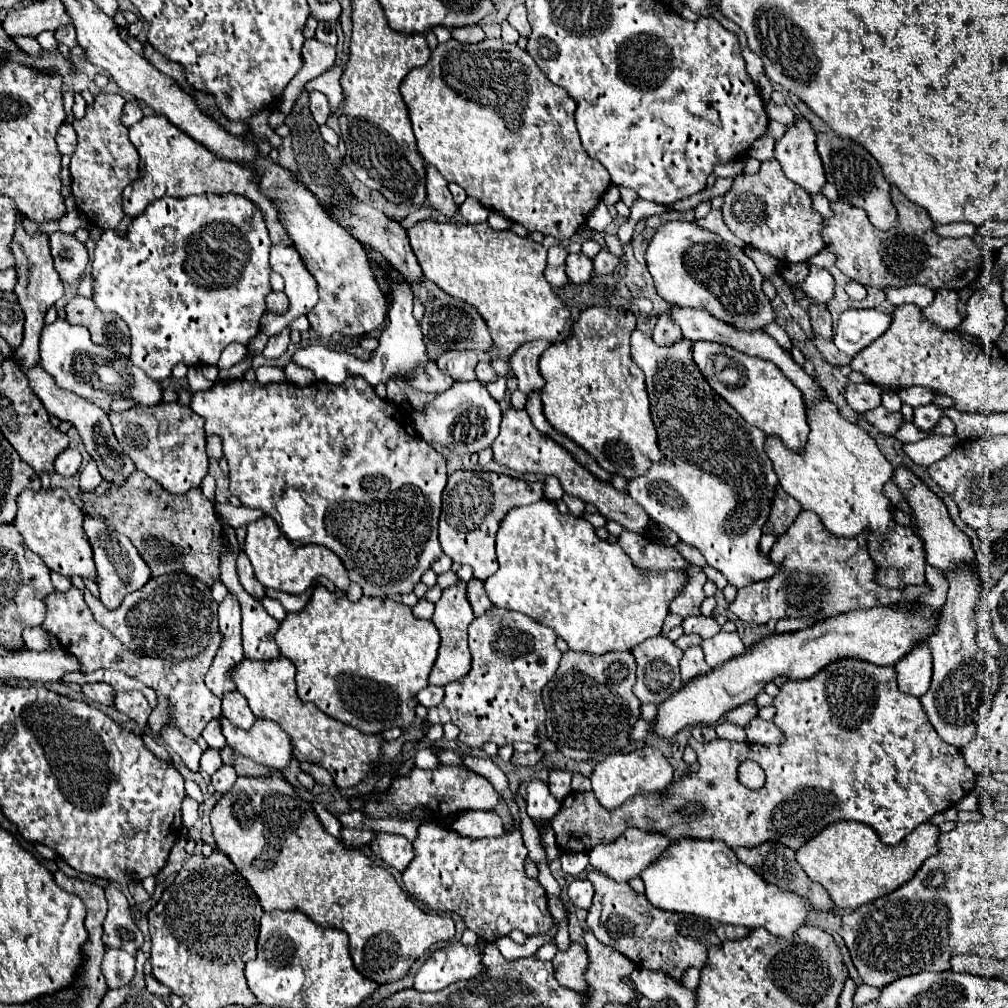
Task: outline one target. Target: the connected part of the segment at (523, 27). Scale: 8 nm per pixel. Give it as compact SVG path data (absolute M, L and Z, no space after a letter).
M515 5L507 17L507 21L523 35L529 37L531 35L531 25L527 21L527 13L525 13L525 5Z

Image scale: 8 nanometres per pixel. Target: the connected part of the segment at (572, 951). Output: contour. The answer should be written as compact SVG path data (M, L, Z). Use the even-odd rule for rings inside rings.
M571 943L567 951L557 951L553 957L555 967L555 979L571 989L571 991L583 991L587 989L587 983L583 979L587 971L587 951L579 943Z

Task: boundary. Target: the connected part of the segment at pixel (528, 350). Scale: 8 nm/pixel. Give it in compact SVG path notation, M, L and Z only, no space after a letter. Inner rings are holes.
M534 340L527 342L523 345L528 347L519 347L509 363L517 375L517 383L519 383L519 391L523 391L527 397L533 393L533 391L541 391L543 387L543 377L539 373L539 357L541 353L549 347L551 343L546 340Z

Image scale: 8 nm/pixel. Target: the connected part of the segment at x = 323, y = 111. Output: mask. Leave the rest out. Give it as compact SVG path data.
M311 91L311 115L313 115L313 119L321 125L321 123L327 121L329 113L331 111L329 111L329 105L327 105L327 97L319 91Z

